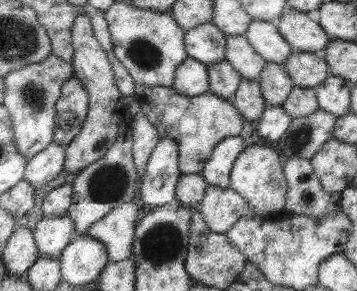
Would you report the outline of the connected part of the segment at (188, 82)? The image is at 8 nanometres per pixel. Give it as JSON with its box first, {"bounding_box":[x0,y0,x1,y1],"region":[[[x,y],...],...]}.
{"bounding_box":[172,57,209,97],"region":[[[187,57],[176,69],[172,89],[184,97],[209,92],[207,66]]]}

